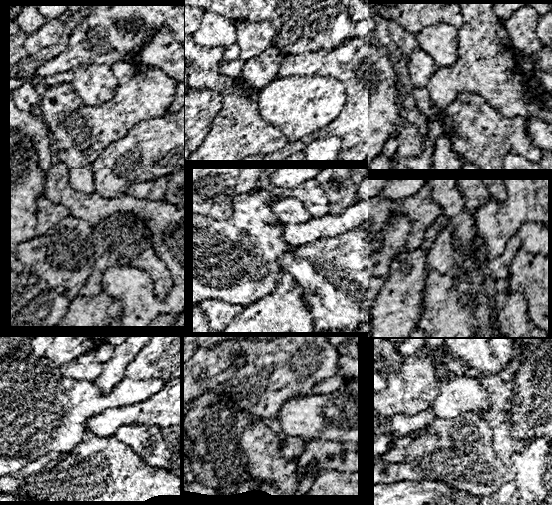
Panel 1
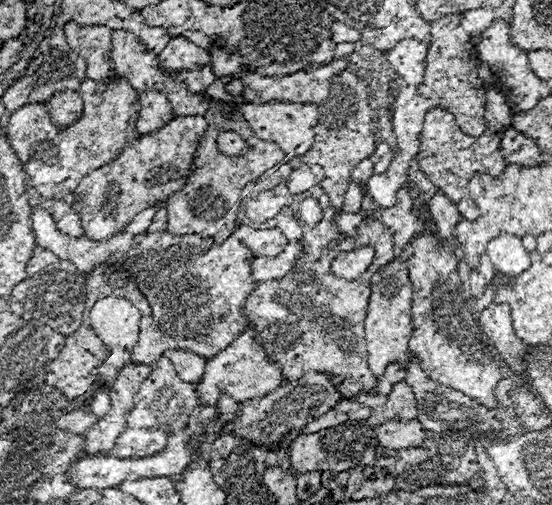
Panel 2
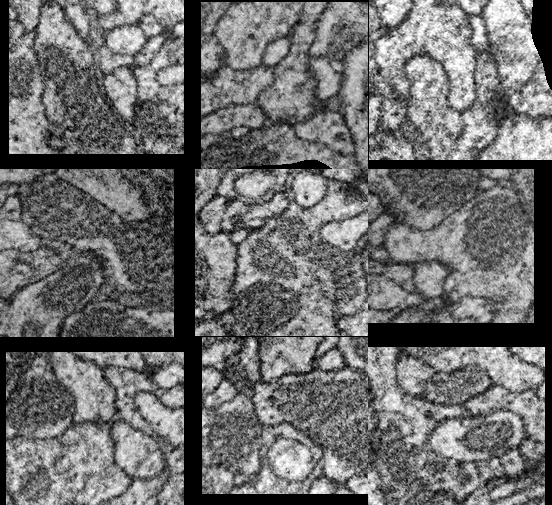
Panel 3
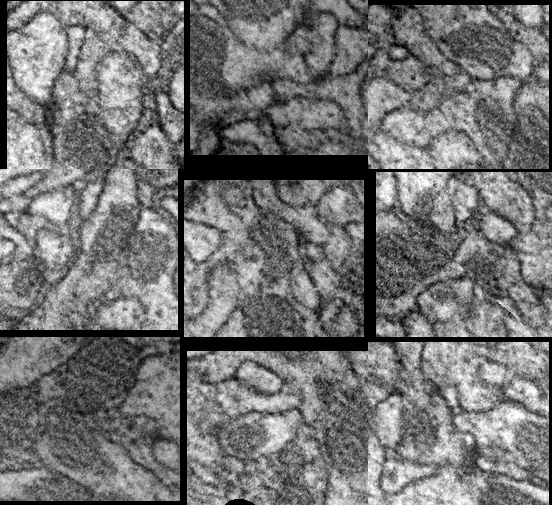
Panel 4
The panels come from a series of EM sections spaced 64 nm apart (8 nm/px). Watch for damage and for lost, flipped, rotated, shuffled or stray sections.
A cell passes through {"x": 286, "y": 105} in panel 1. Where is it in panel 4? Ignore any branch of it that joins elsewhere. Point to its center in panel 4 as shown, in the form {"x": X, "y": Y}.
{"x": 262, "y": 97}

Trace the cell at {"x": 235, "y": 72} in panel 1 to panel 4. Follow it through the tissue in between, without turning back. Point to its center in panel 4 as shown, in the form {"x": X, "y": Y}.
{"x": 298, "y": 43}

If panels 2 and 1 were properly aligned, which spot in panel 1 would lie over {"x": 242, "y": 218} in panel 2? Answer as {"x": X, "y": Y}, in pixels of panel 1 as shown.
{"x": 259, "y": 186}

